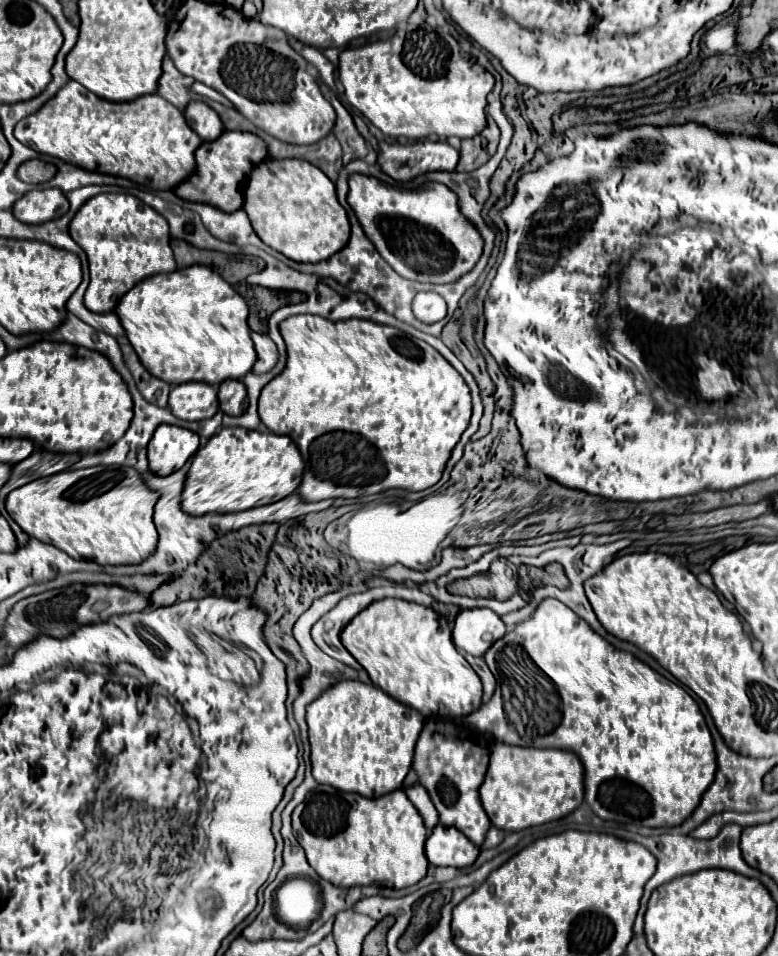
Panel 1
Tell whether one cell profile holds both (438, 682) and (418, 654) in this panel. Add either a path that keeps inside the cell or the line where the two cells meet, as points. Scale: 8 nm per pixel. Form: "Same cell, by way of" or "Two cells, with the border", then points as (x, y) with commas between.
Same cell, by way of (422, 666)

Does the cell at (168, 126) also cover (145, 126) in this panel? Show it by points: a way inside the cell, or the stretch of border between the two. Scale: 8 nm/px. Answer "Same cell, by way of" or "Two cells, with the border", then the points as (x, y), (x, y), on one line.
Same cell, by way of (156, 126)

